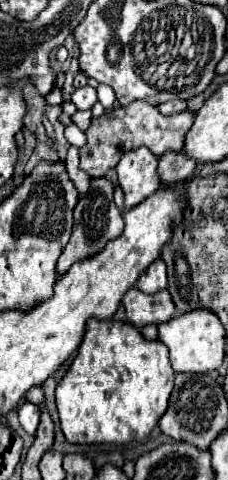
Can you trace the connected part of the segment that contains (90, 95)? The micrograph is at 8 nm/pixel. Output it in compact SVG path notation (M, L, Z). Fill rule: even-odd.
M85 85L81 89L75 89L75 93L71 95L71 101L77 105L77 109L91 109L97 103L97 93L93 87Z

